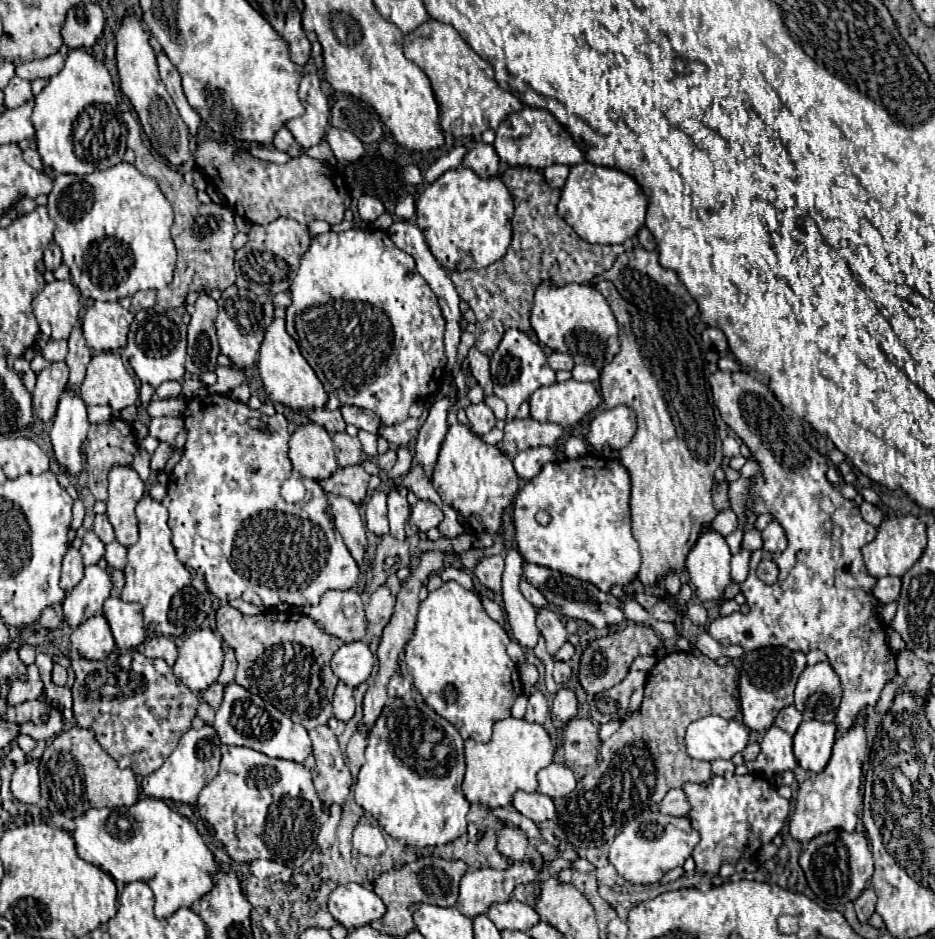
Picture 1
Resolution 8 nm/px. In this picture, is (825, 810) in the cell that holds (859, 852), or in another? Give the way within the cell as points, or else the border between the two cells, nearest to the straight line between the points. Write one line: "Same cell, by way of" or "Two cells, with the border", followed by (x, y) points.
Two cells, with the border (805, 844), (815, 838), (815, 836), (830, 832), (835, 828), (842, 828), (847, 832), (855, 831)

